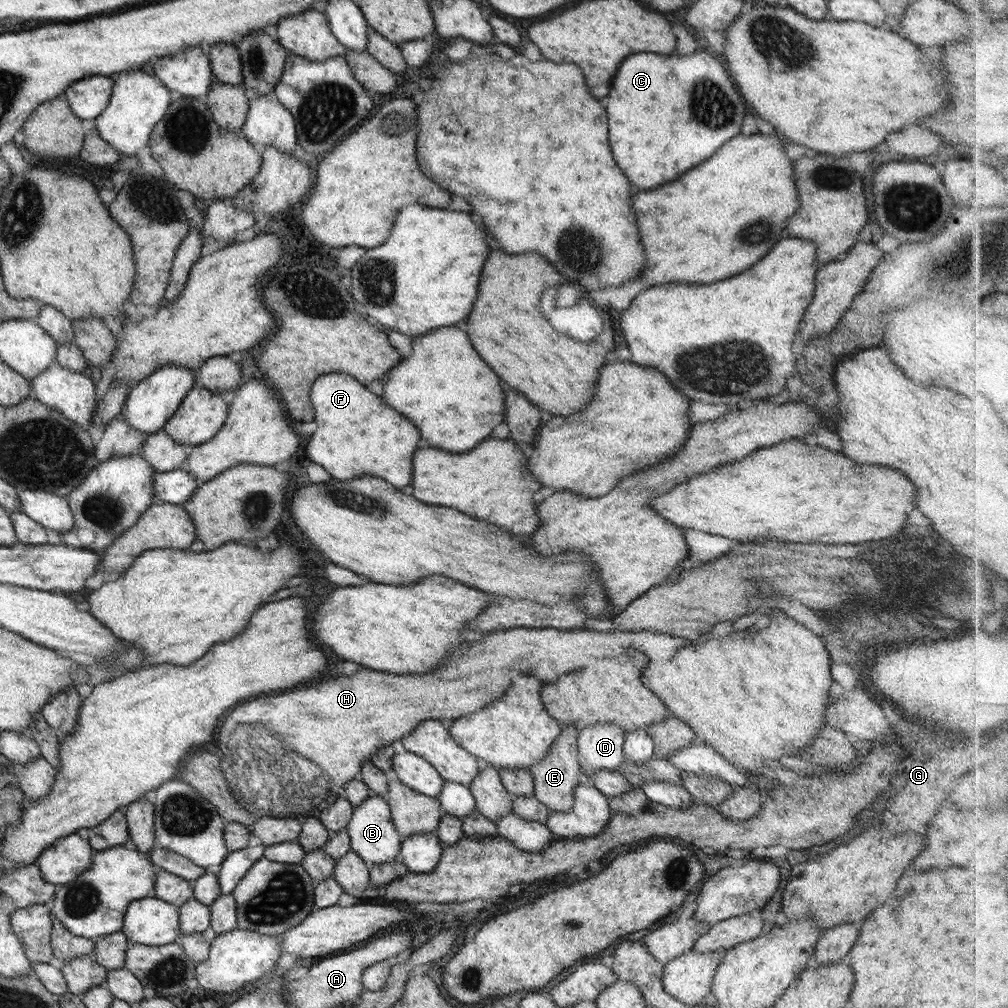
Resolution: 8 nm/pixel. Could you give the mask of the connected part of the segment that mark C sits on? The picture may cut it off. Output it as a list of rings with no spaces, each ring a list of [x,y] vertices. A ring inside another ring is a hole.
[[[648,52],[632,54],[632,56],[628,56],[622,62],[622,68],[618,68],[618,74],[616,74],[616,80],[612,82],[612,88],[614,88],[614,92],[608,94],[608,102],[606,102],[608,126],[610,126],[610,148],[612,148],[614,160],[624,170],[624,174],[630,178],[630,182],[636,184],[636,186],[640,186],[640,188],[644,188],[644,190],[652,190],[652,188],[658,188],[662,184],[668,184],[668,182],[676,180],[682,172],[686,172],[686,170],[698,166],[700,162],[708,160],[724,142],[728,142],[736,134],[740,134],[742,118],[746,114],[746,102],[740,96],[740,92],[734,88],[734,82],[728,76],[726,68],[722,66],[722,62],[716,56],[712,56],[708,52],[696,52],[692,56],[662,56],[662,54],[648,54]]]

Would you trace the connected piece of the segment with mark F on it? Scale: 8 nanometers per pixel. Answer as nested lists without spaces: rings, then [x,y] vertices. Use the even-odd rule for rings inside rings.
[[[344,373],[320,376],[312,384],[310,400],[318,426],[306,444],[312,462],[320,464],[336,480],[372,474],[396,488],[412,484],[412,454],[418,448],[420,432],[406,416],[364,388],[364,383]]]

